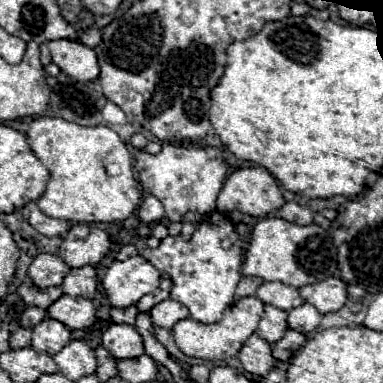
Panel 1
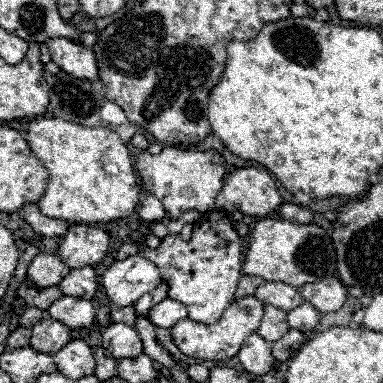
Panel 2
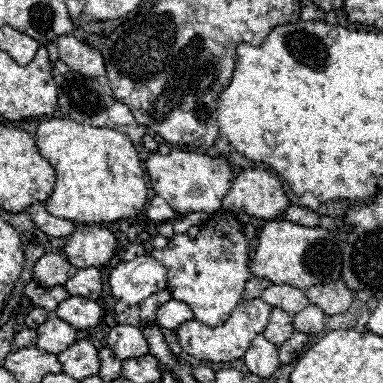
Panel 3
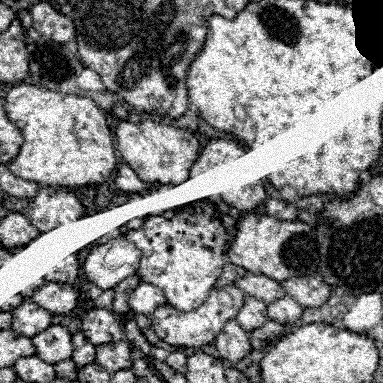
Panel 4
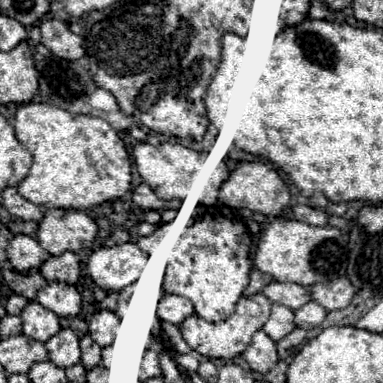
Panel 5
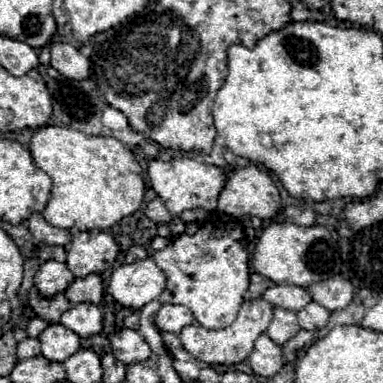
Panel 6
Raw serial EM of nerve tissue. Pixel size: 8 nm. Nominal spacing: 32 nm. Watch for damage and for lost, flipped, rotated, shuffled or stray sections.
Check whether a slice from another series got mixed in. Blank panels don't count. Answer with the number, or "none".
none

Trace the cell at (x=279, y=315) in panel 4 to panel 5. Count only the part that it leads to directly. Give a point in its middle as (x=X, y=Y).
(x=312, y=316)

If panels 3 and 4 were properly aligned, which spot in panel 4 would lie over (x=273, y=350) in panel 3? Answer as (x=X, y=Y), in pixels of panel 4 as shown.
(x=245, y=336)

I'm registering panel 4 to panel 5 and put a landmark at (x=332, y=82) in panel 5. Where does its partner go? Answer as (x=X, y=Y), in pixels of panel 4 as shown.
(x=293, y=57)

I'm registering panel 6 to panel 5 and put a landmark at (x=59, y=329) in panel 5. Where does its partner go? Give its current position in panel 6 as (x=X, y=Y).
(x=78, y=349)

